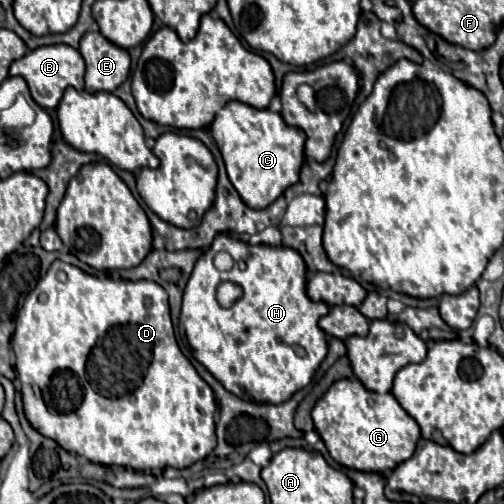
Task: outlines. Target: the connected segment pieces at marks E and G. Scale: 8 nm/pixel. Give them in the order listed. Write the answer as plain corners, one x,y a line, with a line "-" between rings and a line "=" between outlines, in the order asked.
88,31
82,35
80,53
86,61
84,79
90,91
114,91
128,79
128,51
108,41
100,31
=
356,377
332,383
314,405
312,419
332,459
358,471
386,473
394,469
412,457
416,441
420,439
418,423
400,407
392,393
370,391

